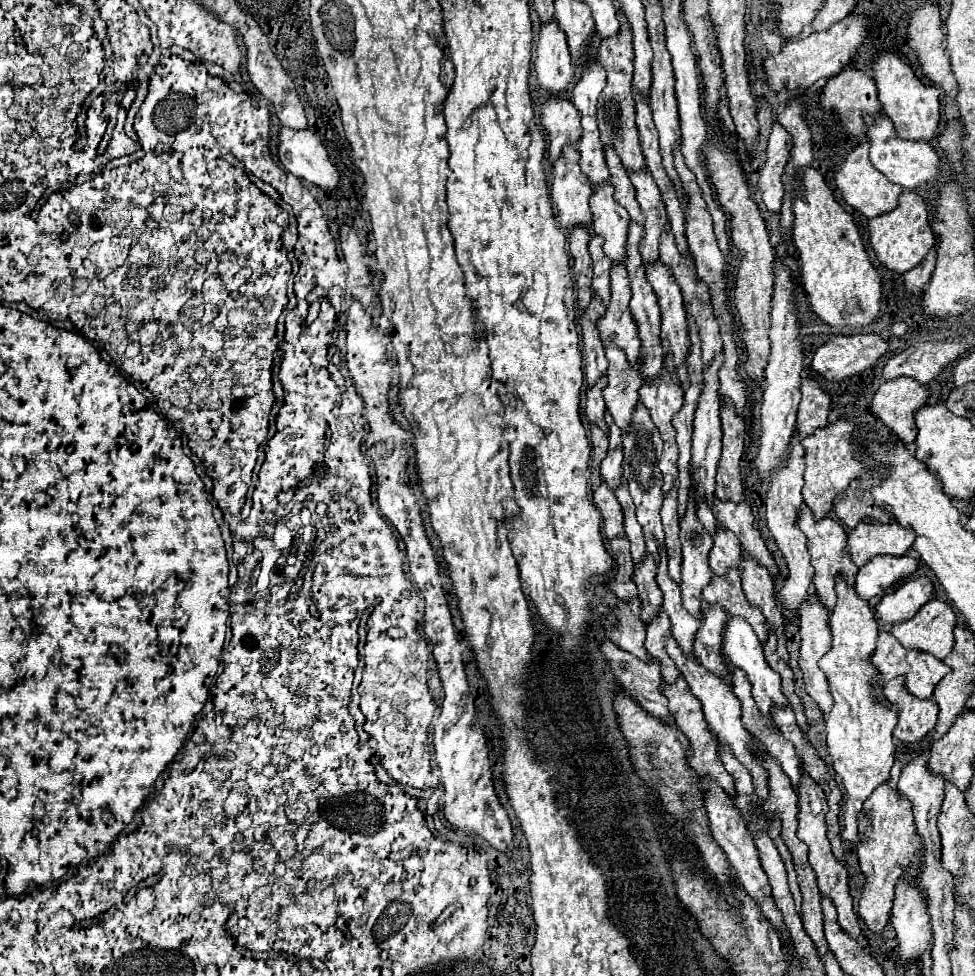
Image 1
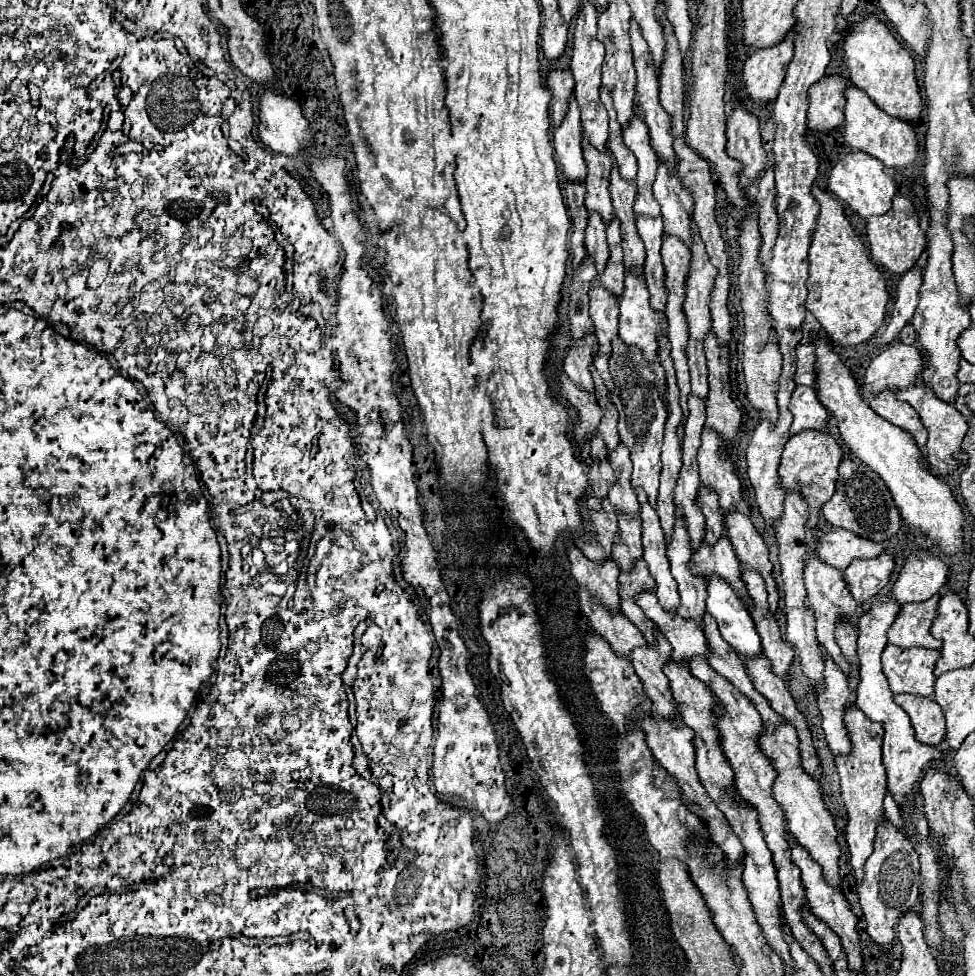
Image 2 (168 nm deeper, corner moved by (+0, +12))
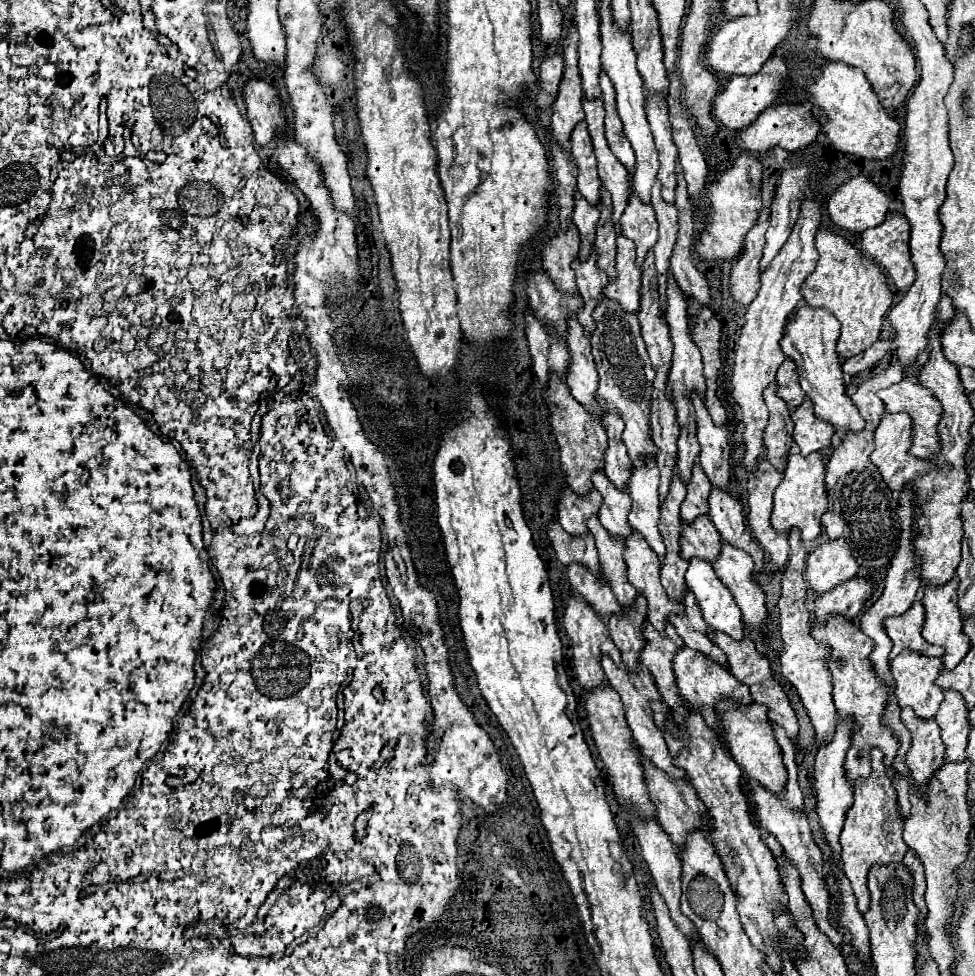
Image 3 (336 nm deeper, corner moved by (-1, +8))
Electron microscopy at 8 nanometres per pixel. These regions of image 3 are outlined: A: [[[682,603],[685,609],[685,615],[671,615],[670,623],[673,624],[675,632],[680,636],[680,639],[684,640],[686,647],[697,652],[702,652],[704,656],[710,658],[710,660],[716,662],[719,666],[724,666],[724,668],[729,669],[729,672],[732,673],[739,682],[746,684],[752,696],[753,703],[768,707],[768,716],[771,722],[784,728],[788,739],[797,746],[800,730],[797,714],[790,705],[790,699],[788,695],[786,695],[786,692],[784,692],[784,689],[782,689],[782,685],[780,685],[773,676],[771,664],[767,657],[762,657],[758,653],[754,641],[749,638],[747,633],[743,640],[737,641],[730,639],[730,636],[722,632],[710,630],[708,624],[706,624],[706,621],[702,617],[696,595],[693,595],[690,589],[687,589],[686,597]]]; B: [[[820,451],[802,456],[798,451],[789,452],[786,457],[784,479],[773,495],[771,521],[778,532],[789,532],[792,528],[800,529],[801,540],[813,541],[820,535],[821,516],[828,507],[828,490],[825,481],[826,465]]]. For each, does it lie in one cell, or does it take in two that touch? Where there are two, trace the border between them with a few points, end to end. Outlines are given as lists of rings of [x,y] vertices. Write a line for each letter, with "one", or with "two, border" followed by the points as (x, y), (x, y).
A: two, border (710, 630), (708, 636), (725, 653), (729, 668)
B: one

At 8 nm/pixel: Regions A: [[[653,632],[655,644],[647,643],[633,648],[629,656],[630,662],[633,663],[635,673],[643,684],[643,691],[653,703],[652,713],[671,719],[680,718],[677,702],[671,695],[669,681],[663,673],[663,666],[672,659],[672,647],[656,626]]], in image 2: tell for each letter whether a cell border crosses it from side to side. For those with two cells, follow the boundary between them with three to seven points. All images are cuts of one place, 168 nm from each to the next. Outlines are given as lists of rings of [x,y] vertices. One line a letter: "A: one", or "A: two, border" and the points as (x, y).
A: one

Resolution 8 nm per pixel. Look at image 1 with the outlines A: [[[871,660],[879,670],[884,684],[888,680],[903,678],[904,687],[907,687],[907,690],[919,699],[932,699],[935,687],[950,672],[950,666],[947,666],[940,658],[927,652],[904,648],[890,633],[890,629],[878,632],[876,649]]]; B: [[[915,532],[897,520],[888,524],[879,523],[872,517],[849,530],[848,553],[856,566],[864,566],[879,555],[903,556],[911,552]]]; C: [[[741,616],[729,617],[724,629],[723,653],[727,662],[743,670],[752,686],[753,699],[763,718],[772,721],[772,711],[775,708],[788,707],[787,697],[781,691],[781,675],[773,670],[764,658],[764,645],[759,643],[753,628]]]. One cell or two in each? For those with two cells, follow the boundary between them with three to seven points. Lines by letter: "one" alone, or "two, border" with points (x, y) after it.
A: one
B: one
C: one

